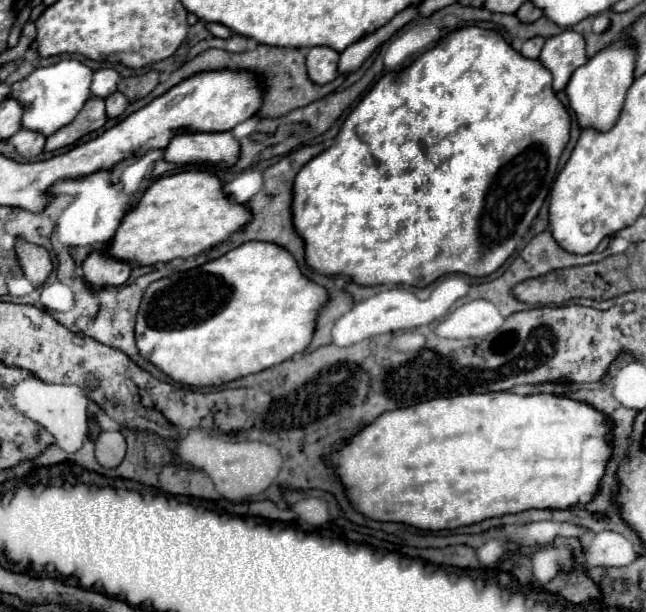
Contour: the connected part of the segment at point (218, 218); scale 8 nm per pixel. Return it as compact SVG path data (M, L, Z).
M184 171L178 175L160 177L154 181L136 207L132 207L120 221L120 227L116 229L114 237L108 241L106 255L126 261L132 265L156 265L156 263L168 263L176 257L192 257L198 255L222 241L226 241L234 231L238 231L244 223L248 223L248 211L244 211L244 205L230 203L228 197L222 191L222 183L206 173L206 171Z

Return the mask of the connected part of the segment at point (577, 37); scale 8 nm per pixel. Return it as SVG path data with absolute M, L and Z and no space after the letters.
M564 31L560 35L554 35L550 39L546 39L544 43L544 49L540 53L540 63L552 73L554 77L554 83L552 83L552 89L554 91L562 91L568 83L568 79L572 77L572 73L580 67L580 65L586 65L588 57L586 57L586 51L584 51L584 39L580 33L576 31Z

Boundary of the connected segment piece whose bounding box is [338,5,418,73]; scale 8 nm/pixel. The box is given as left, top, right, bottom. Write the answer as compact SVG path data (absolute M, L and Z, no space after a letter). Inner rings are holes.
M414 5L406 7L404 11L400 11L392 21L388 21L384 27L380 27L378 31L374 31L372 35L366 35L364 39L360 39L358 43L350 45L346 51L340 53L340 61L338 61L338 73L352 73L356 69L362 67L362 63L384 43L388 43L396 33L400 33L412 19L416 19L418 13L414 9Z

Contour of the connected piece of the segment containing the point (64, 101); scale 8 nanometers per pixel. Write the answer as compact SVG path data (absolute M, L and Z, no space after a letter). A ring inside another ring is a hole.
M64 59L50 67L40 67L26 79L18 81L10 89L10 97L22 107L22 129L40 133L44 137L54 135L58 129L68 125L88 101L92 71L76 59Z

